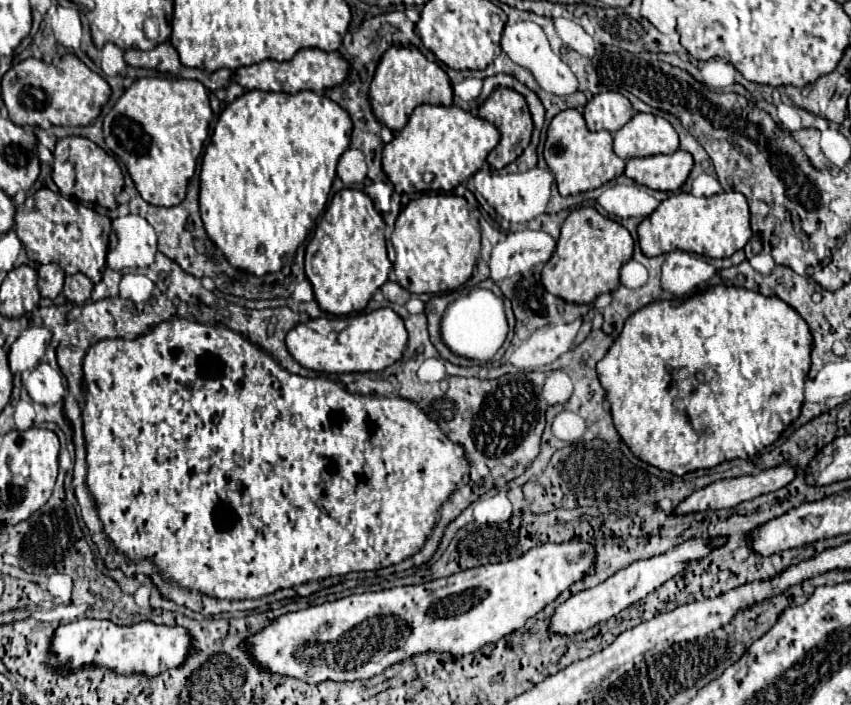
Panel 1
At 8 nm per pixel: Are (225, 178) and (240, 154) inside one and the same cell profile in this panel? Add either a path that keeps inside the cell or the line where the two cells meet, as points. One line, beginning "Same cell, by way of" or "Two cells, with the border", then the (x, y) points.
Same cell, by way of (241, 173)

